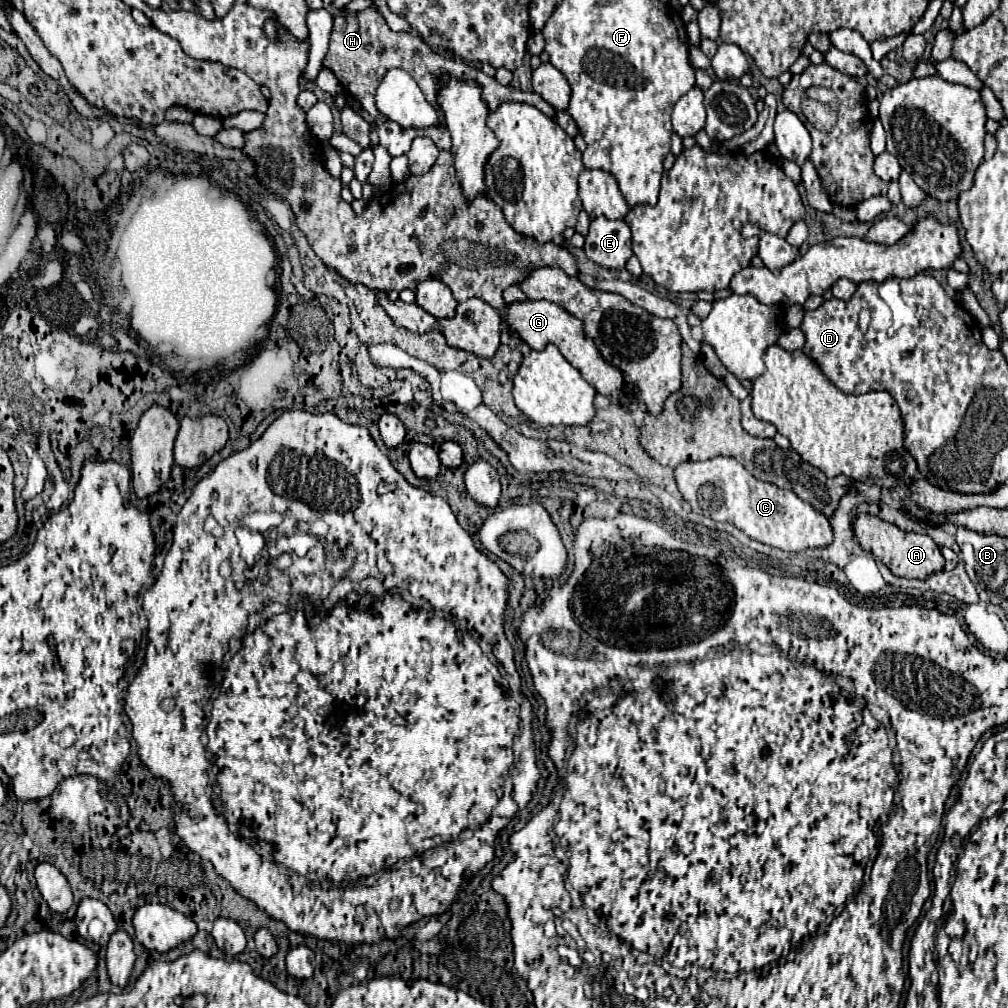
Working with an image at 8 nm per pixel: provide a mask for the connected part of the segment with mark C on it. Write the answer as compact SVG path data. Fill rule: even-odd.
M732 457L680 463L674 469L674 477L678 491L688 503L688 511L682 503L671 503L671 511L682 517L683 522L689 521L719 532L726 532L725 523L731 523L754 541L784 551L826 547L832 541L832 529L824 513L816 511L790 489L780 489L772 483L754 479Z

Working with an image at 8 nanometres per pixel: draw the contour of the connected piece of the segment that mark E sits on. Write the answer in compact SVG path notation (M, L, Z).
M596 217L586 235L584 251L588 259L608 269L622 269L632 255L630 227L624 219L610 221L606 217Z

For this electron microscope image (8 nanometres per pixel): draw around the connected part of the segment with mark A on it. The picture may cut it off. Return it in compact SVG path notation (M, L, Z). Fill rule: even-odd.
M860 513L856 517L856 521L854 521L854 535L856 535L856 539L858 539L858 543L860 543L860 547L864 551L878 557L898 577L924 579L930 573L942 571L942 567L944 567L944 557L942 557L938 545L928 535L902 531L896 525L892 525L888 521L882 521L882 519L874 517L874 515Z

